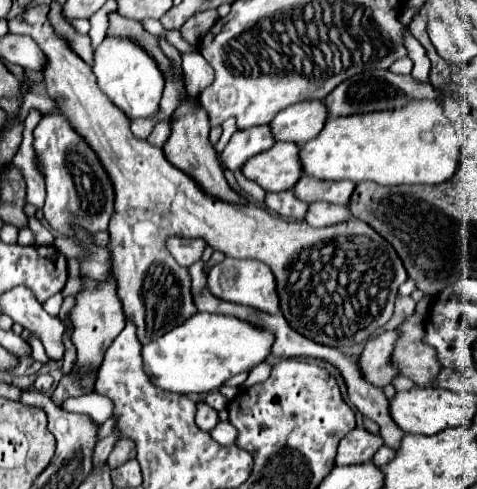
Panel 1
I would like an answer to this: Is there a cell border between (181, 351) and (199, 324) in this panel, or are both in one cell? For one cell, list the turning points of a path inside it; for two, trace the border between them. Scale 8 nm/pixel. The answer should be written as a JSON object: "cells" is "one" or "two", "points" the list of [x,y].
{"cells":"one","points":[[192,339]]}

